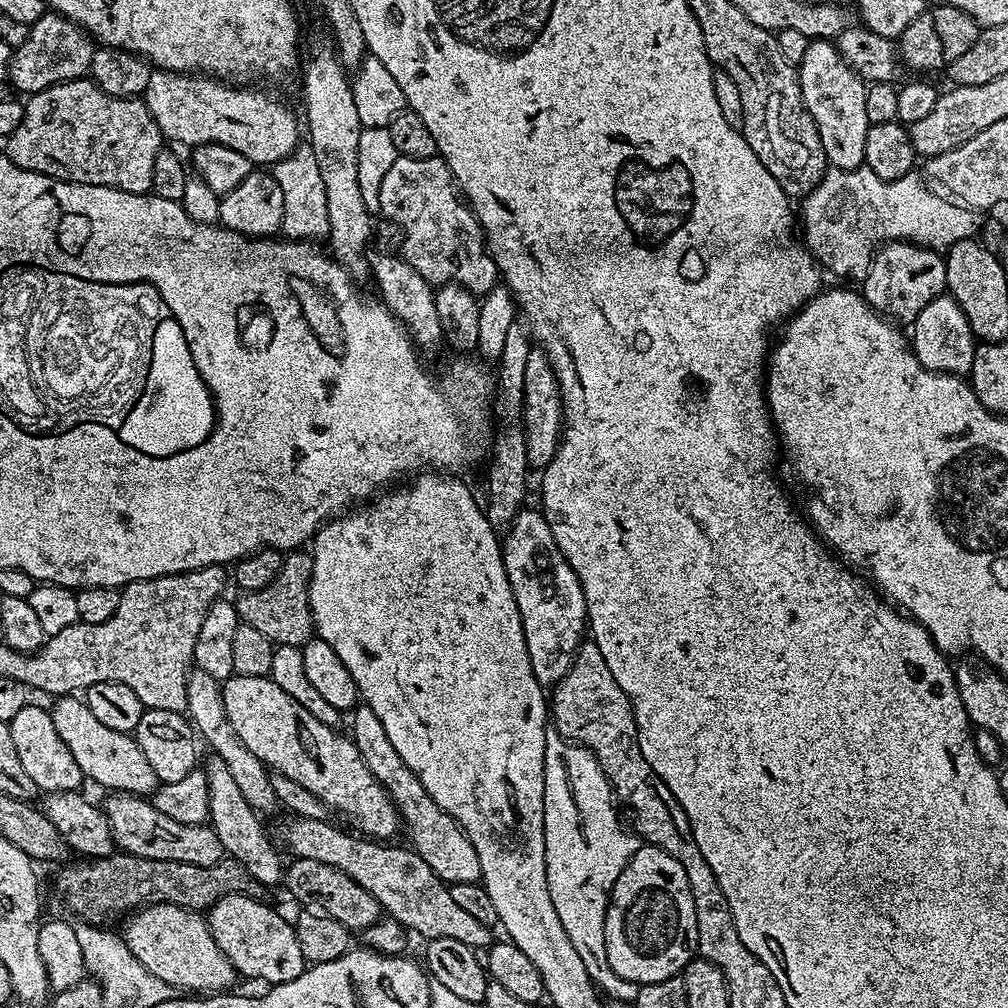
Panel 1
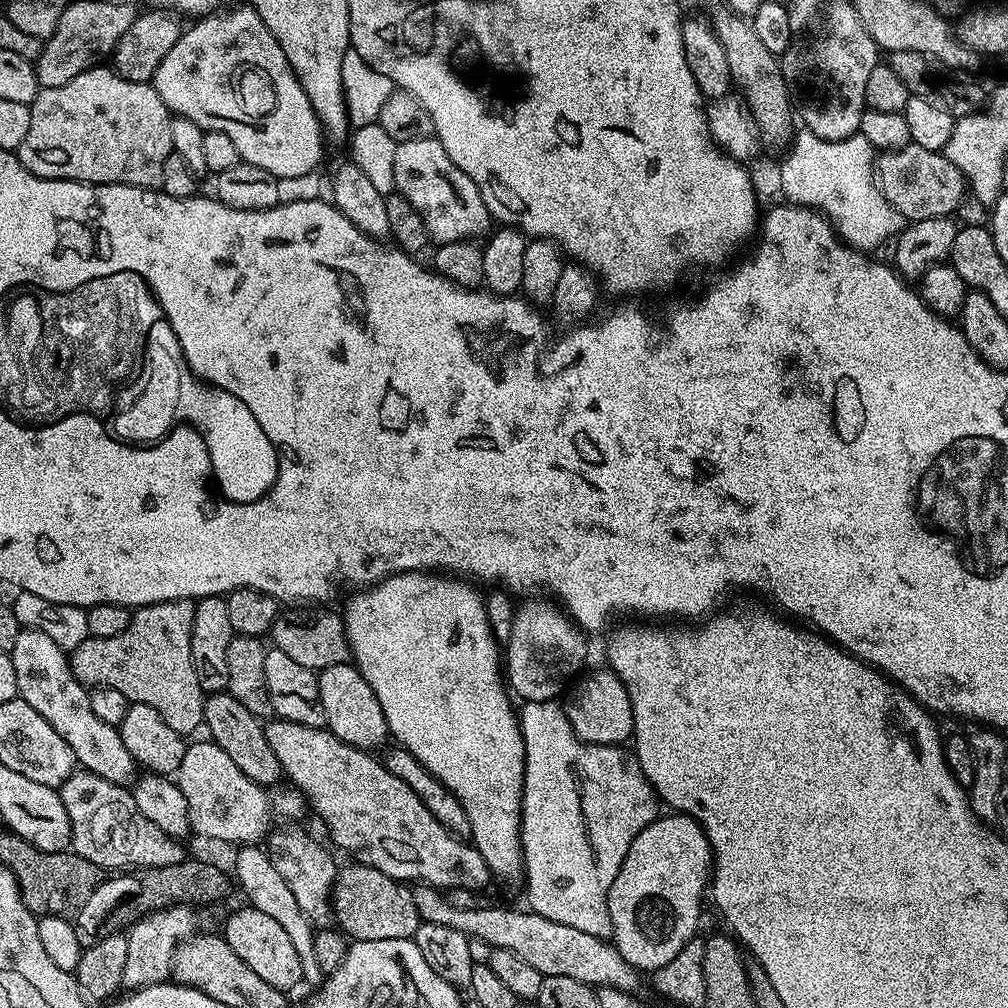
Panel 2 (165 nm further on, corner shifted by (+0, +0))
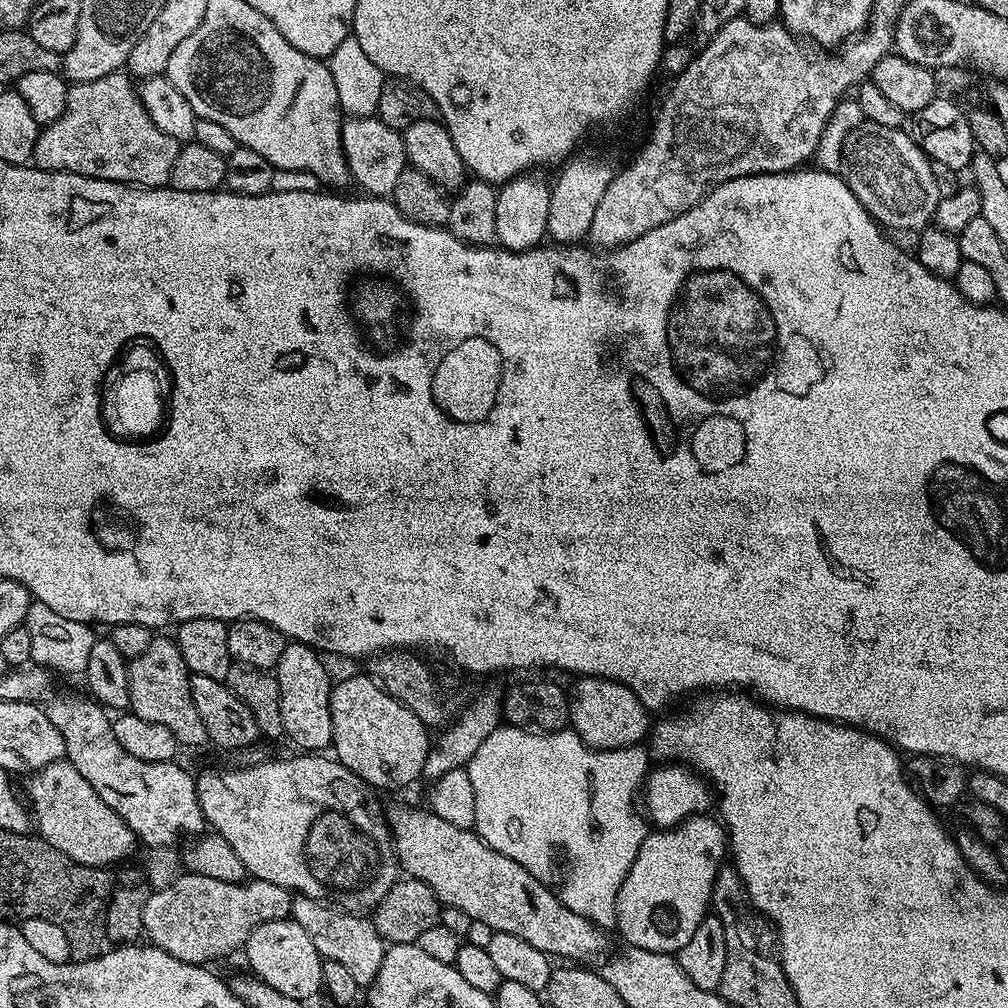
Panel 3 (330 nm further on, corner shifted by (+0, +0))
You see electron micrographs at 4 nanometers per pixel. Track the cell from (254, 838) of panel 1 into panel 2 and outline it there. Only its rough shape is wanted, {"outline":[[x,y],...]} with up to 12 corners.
{"outline":[[263,847],[237,852],[234,880],[245,901],[274,918],[319,985],[312,921]]}

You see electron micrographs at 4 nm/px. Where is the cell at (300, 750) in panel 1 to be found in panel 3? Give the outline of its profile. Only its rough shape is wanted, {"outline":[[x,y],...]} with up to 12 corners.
{"outline":[[400,808],[396,863],[441,905],[564,962],[605,929],[514,858]]}

